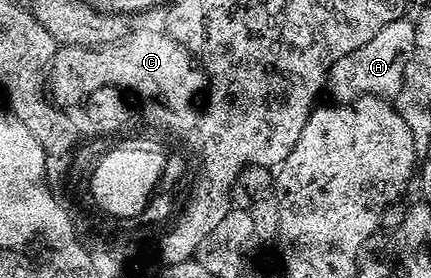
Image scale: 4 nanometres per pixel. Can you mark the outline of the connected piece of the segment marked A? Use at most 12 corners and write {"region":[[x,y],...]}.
{"region":[[415,22],[381,27],[331,65],[339,103],[398,98]]}

